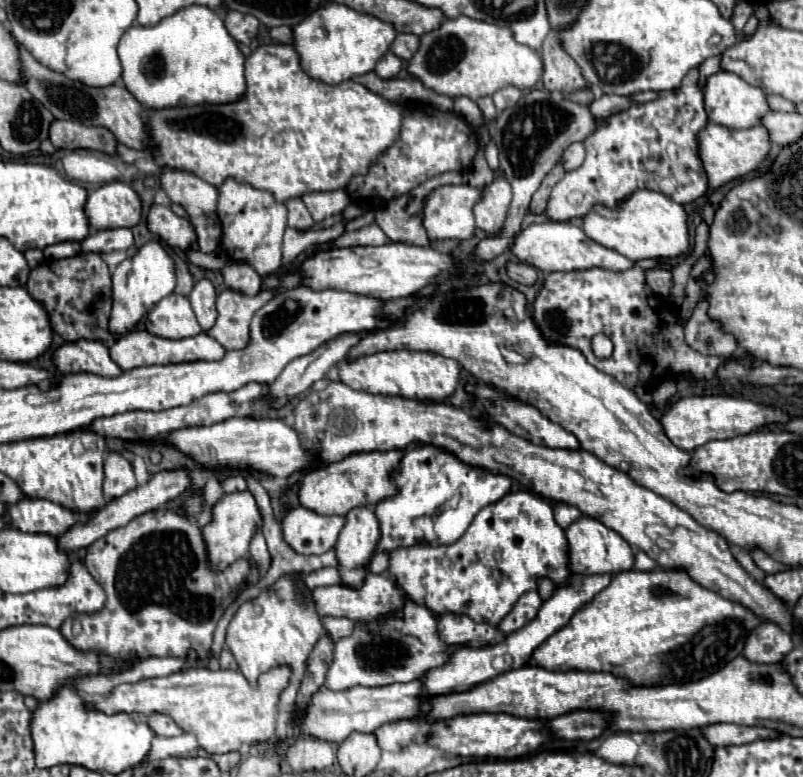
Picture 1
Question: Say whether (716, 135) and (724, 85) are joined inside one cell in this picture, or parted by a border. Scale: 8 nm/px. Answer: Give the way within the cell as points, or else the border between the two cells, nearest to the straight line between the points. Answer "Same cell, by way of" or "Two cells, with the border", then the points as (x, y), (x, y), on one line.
Two cells, with the border (709, 121), (713, 122), (714, 124), (720, 124), (720, 126), (726, 126), (726, 128), (733, 129), (751, 128), (752, 126), (760, 125)

